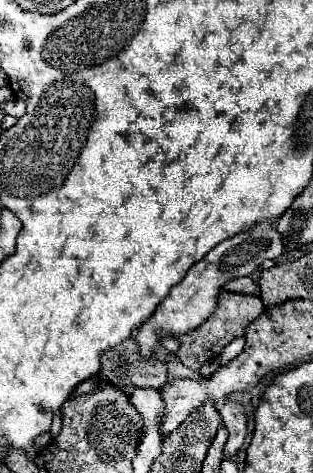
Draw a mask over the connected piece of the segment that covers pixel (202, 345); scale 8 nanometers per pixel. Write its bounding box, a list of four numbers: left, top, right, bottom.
[174,291,264,371]

